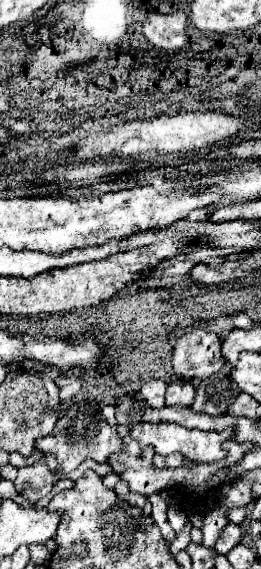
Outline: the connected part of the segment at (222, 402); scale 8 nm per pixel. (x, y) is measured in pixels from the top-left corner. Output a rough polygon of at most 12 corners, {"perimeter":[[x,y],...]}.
{"perimeter":[[224,366],[200,380],[194,412],[226,414],[240,394]]}

